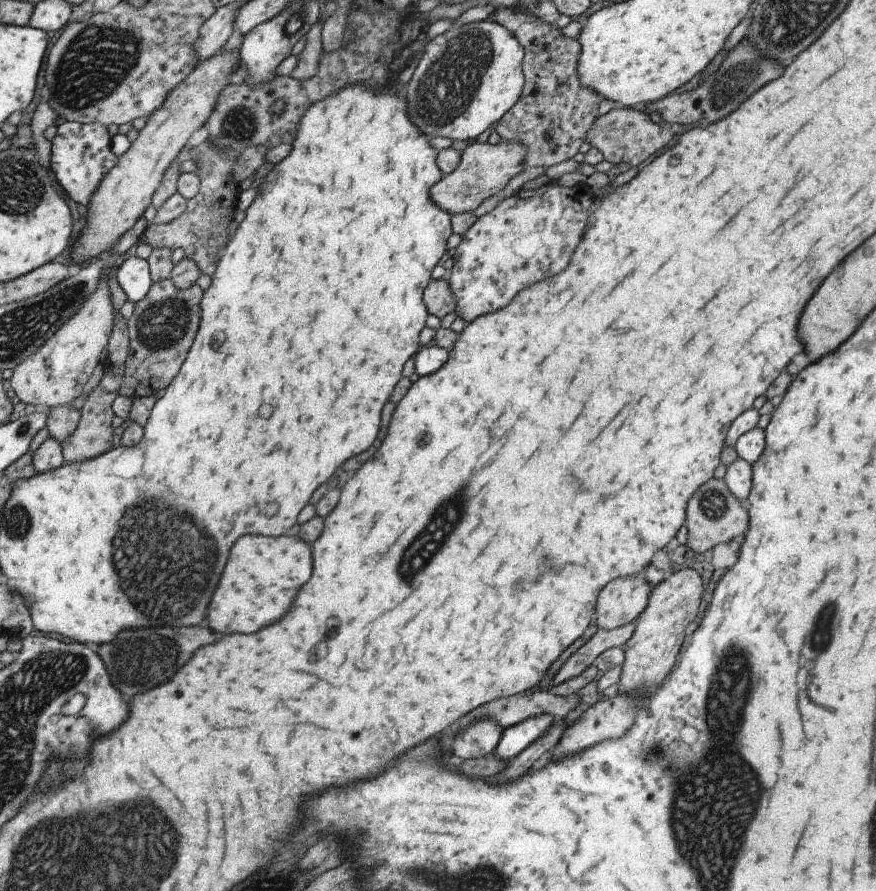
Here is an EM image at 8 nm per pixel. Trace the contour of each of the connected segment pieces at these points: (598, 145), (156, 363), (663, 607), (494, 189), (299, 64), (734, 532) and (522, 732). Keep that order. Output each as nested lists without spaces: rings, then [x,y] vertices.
[[[615,107],[607,113],[598,116],[587,131],[585,142],[595,147],[604,160],[613,164],[627,162],[629,166],[637,166],[651,158],[657,150],[661,150],[669,140],[673,138],[671,128],[665,125],[655,124],[649,119],[649,114],[643,108]]]
[[[169,279],[152,283],[148,293],[134,304],[131,316],[126,319],[128,330],[128,353],[123,365],[122,382],[117,392],[127,398],[143,398],[163,390],[172,378],[179,372],[181,363],[185,360],[191,346],[197,322],[199,322],[200,298],[202,290],[195,283],[185,290],[178,289]]]
[[[681,569],[656,584],[645,608],[636,618],[634,633],[621,648],[624,652],[622,671],[618,678],[618,693],[637,693],[638,697],[652,695],[669,674],[679,652],[687,624],[696,615],[696,607],[705,588],[705,582],[696,570]]]
[[[484,138],[473,140],[460,154],[459,162],[449,174],[442,177],[429,187],[431,200],[449,214],[472,212],[485,198],[497,194],[505,188],[505,184],[524,171],[522,162],[526,148],[516,140],[499,139],[495,144],[489,144]]]
[[[319,22],[312,24],[306,32],[305,43],[301,52],[296,56],[296,63],[290,75],[297,80],[311,78],[317,70],[318,58],[320,55],[321,24]]]
[[[711,479],[702,484],[689,498],[684,512],[684,524],[688,533],[686,546],[694,553],[701,554],[723,542],[731,542],[747,532],[747,502],[736,499],[722,479]]]
[[[540,715],[501,730],[497,746],[491,754],[502,761],[508,761],[525,747],[528,747],[532,740],[540,737],[540,734],[548,729],[552,720],[553,718],[548,715]]]

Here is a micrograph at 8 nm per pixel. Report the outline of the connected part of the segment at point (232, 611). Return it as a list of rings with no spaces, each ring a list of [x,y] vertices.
[[[241,536],[229,550],[227,564],[207,604],[205,622],[217,634],[257,632],[285,614],[297,590],[309,580],[309,574],[311,550],[299,538]]]

